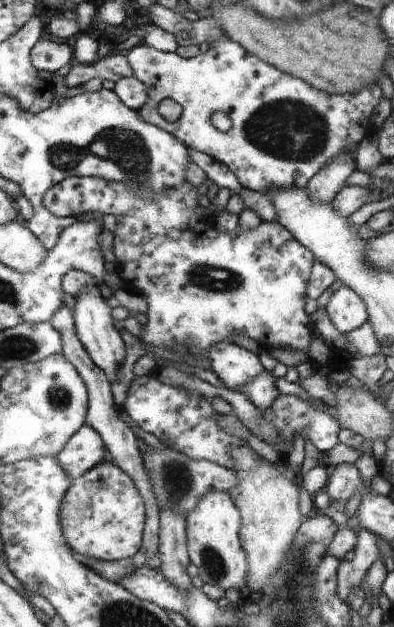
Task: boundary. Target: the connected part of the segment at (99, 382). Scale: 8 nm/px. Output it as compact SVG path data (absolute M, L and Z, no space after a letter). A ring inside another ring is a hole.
M68 306L62 307L60 311L49 321L62 336L62 351L61 354L66 356L66 359L77 368L77 371L81 374L81 378L85 380L85 386L89 390L89 415L86 415L86 423L88 427L92 427L105 443L105 448L108 449L108 453L112 455L113 463L117 464L122 471L126 472L126 475L133 479L137 484L138 491L141 492L142 499L145 500L145 543L142 543L142 552L145 553L147 559L153 558L158 554L158 534L159 534L159 513L158 505L156 505L156 495L152 491L152 485L150 485L150 479L148 479L148 471L144 469L144 463L142 463L142 457L140 457L140 450L137 449L137 437L132 433L132 429L120 418L118 409L115 408L113 402L112 390L110 390L110 382L106 377L106 373L98 367L90 359L86 349L82 347L78 335L76 335L75 323L73 321L72 313Z

